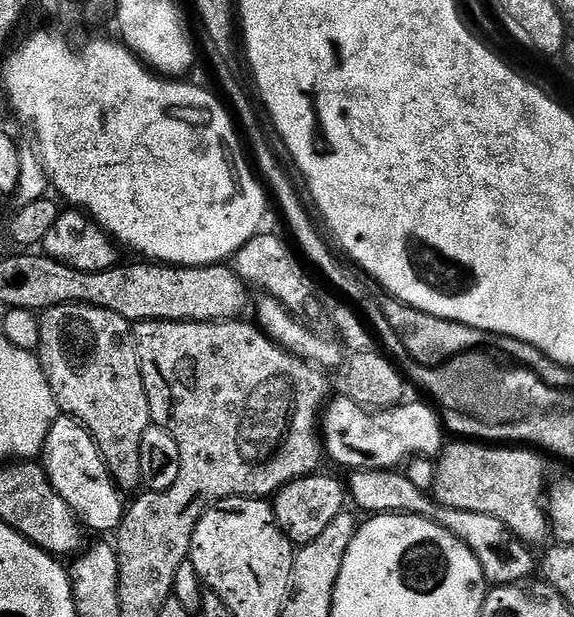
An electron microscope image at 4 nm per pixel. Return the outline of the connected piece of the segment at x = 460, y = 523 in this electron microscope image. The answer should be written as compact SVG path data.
M358 470L348 480L348 492L353 500L368 514L377 513L408 513L416 514L422 518L430 518L445 530L450 531L461 542L466 543L477 555L480 566L483 568L485 579L493 585L511 585L515 580L525 574L524 565L505 556L500 551L504 538L508 533L504 525L494 516L485 513L466 512L462 509L451 509L437 502L431 495L420 491L405 476L405 473L396 470L367 471Z

